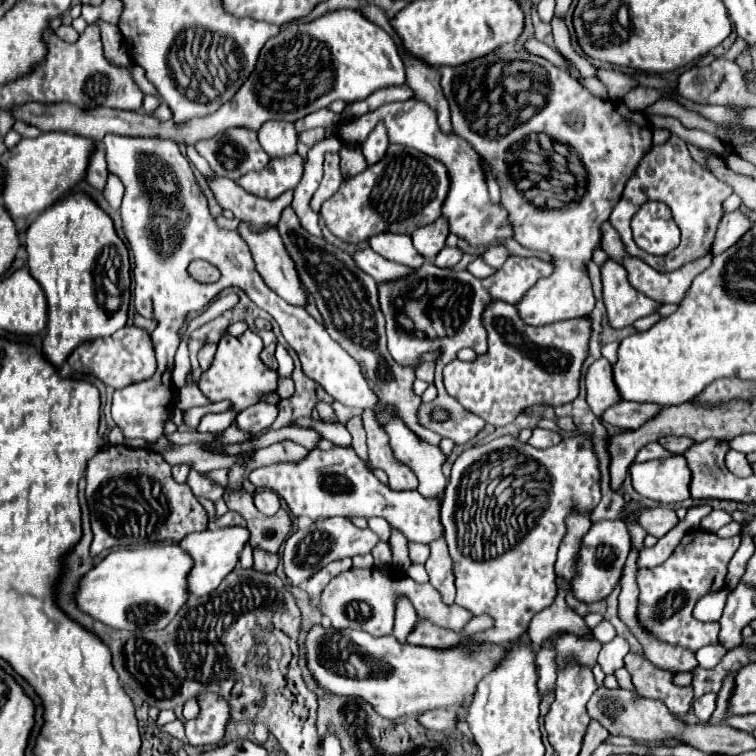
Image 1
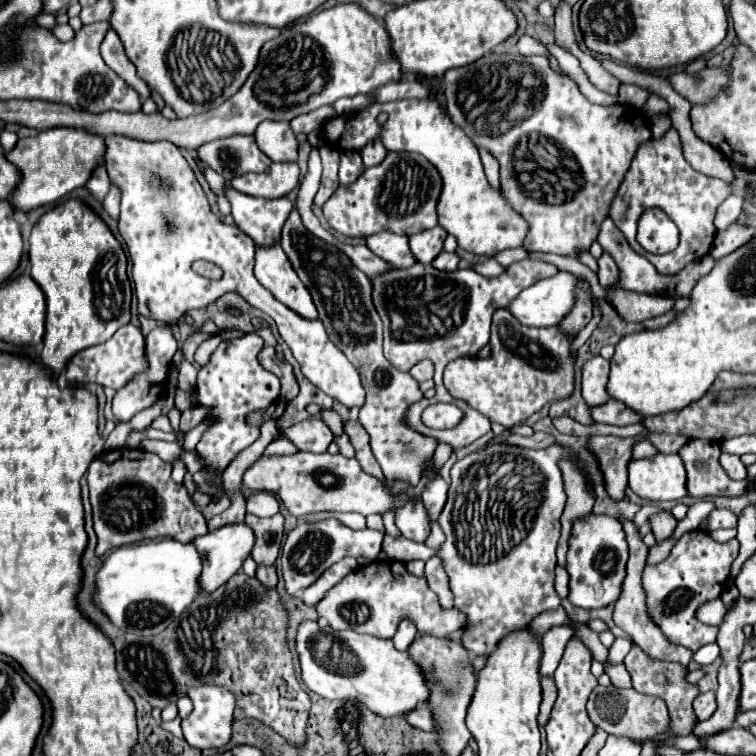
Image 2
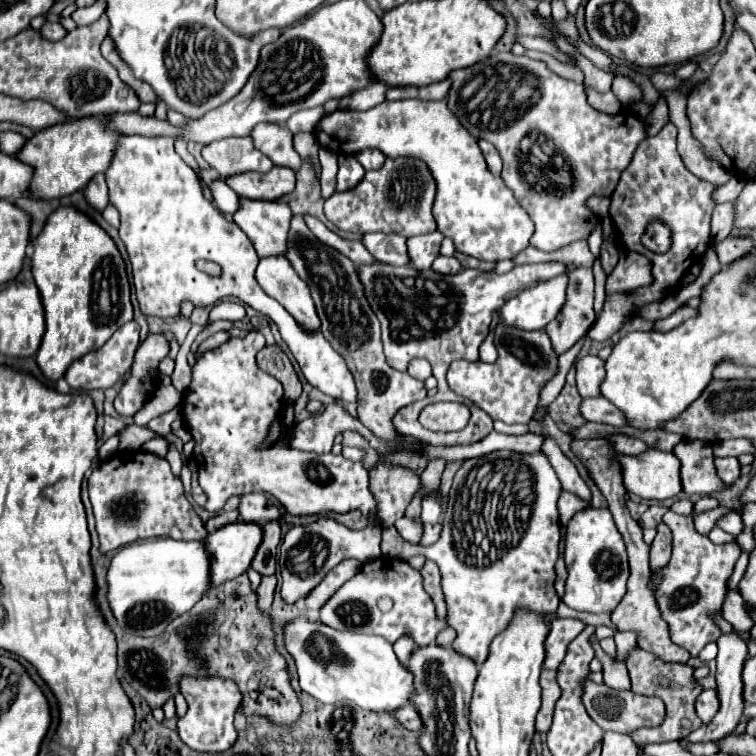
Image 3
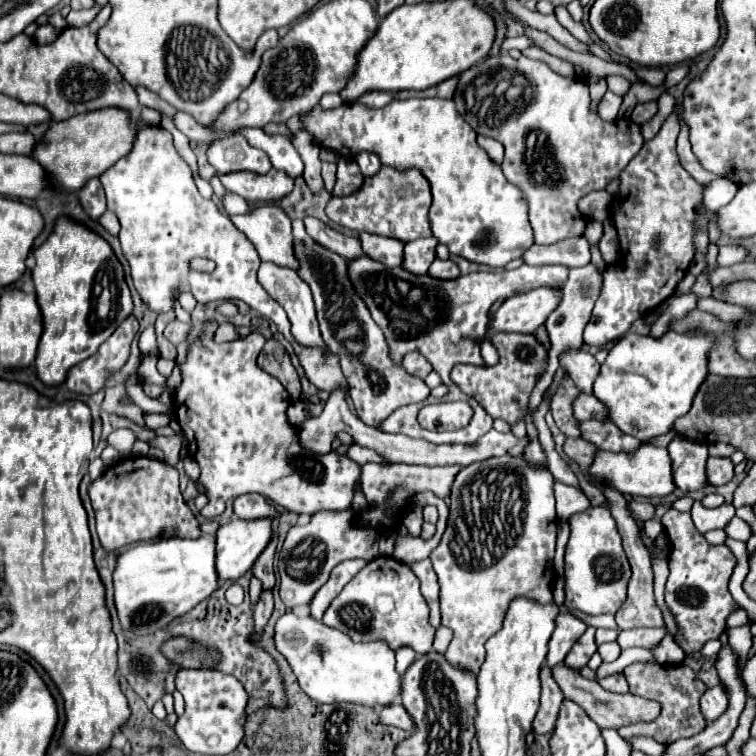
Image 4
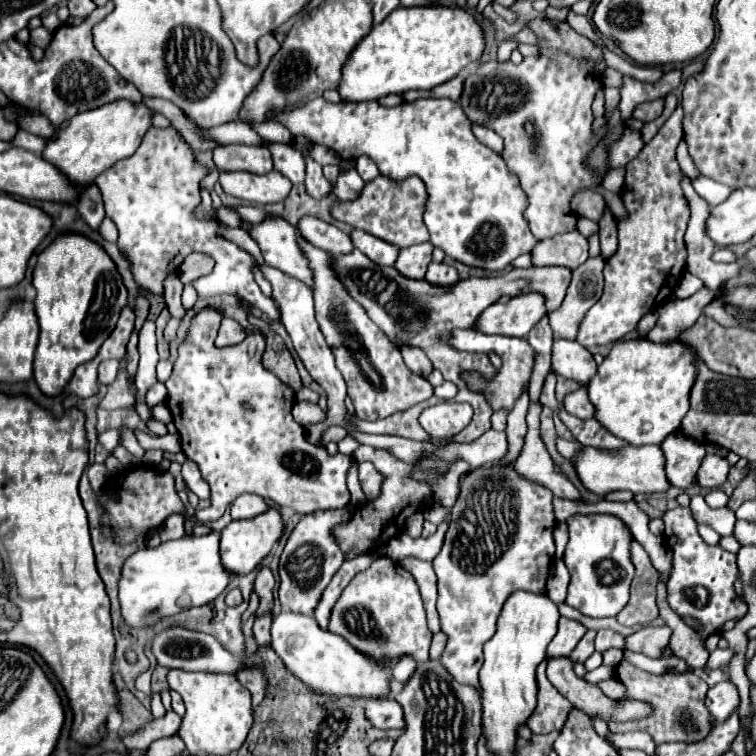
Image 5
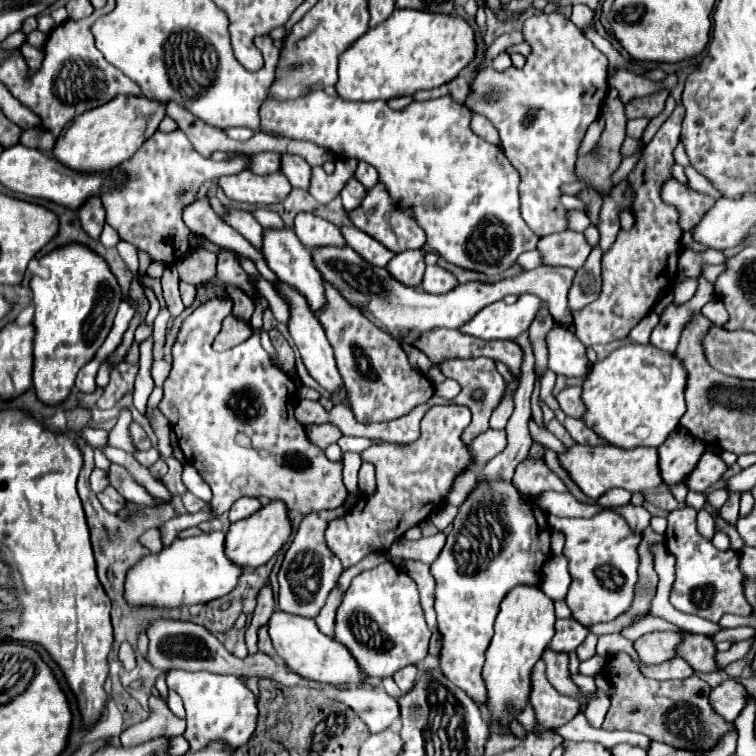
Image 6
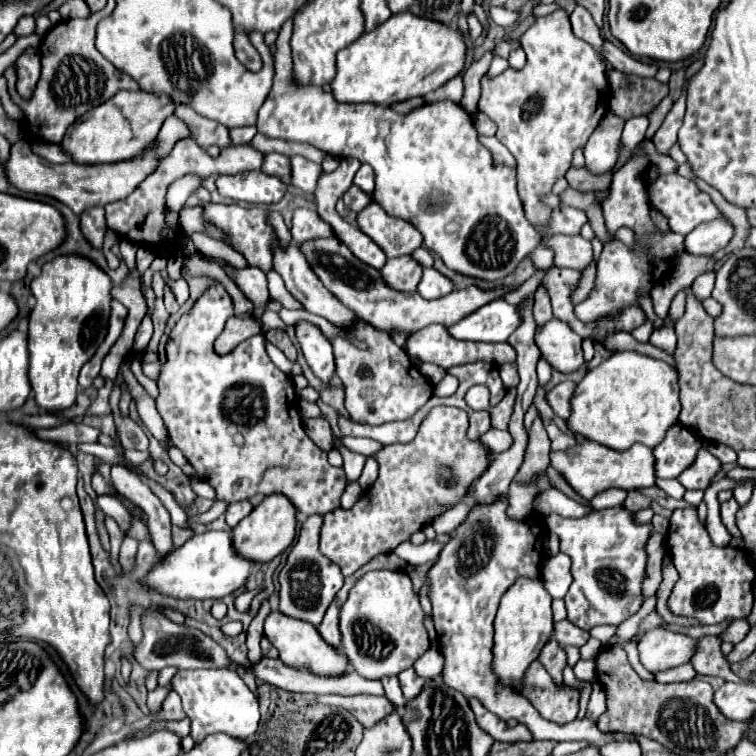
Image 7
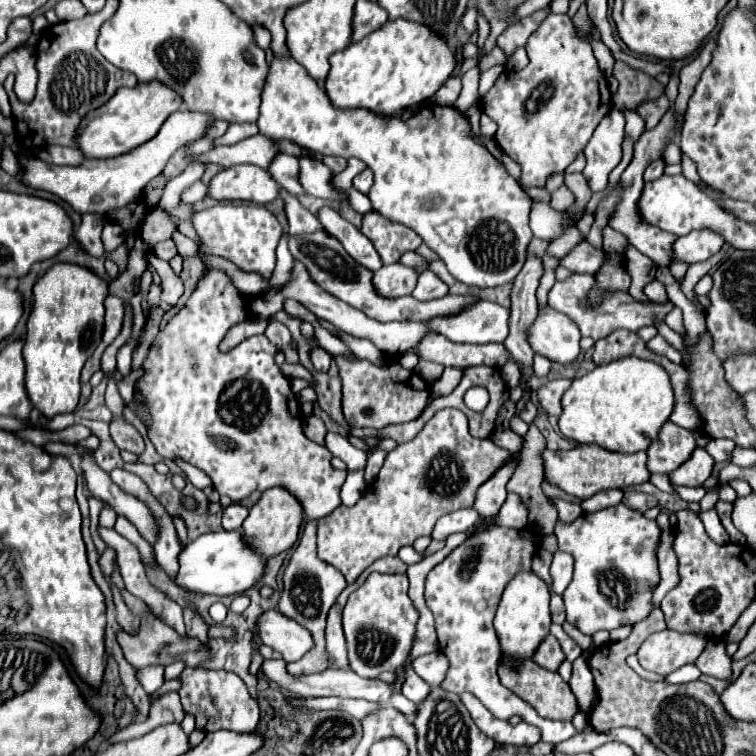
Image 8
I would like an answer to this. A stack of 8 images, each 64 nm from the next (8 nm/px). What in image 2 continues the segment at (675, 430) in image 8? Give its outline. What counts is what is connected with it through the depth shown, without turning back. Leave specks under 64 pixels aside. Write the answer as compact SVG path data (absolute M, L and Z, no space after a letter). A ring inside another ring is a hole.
M688 440L680 448L686 468L686 490L694 498L706 496L740 496L746 492L746 480L736 482L724 476L718 456L720 446L710 440Z

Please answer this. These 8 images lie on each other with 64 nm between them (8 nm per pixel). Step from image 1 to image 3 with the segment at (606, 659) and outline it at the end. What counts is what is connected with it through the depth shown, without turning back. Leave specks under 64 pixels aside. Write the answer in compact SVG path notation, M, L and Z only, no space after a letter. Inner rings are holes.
M616 632L614 640L616 640L618 656L626 654L630 648L636 648L636 632Z

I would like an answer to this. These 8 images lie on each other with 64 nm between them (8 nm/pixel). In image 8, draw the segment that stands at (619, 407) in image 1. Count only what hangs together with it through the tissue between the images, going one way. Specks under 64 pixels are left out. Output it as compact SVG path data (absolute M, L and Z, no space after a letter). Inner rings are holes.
M560 378L560 380L550 380L544 386L540 386L536 390L538 394L538 402L540 406L550 414L550 416L560 416L560 398L564 394L564 390L570 386L568 378Z

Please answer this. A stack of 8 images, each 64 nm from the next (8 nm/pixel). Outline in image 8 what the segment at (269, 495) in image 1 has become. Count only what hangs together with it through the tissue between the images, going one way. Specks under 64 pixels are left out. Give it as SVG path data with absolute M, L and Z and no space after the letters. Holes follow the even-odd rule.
M230 504L224 512L222 512L222 528L224 530L238 530L244 522L244 518L248 516L248 510L240 504Z

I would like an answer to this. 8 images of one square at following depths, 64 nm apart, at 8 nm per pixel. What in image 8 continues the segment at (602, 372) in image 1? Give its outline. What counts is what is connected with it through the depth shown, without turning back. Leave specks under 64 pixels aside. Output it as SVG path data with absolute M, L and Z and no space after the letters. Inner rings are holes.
M550 306L538 308L536 320L526 332L526 340L536 354L542 354L552 362L570 364L580 354L576 324Z

